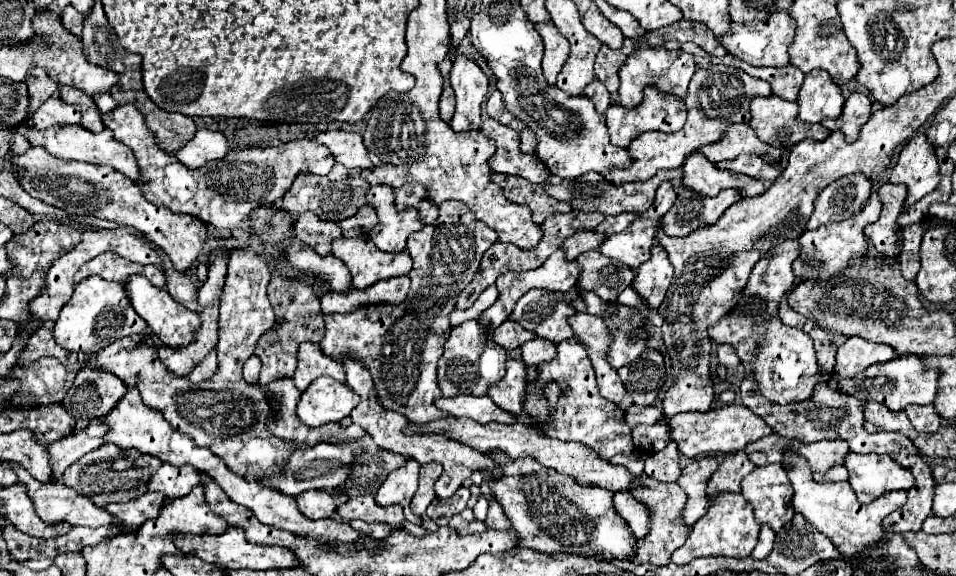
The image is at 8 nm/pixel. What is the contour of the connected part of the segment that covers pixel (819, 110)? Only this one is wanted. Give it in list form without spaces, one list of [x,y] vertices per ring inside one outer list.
[[[823,70],[805,74],[799,90],[799,118],[803,122],[821,122],[823,118],[835,118],[843,110],[843,94],[839,86]]]

